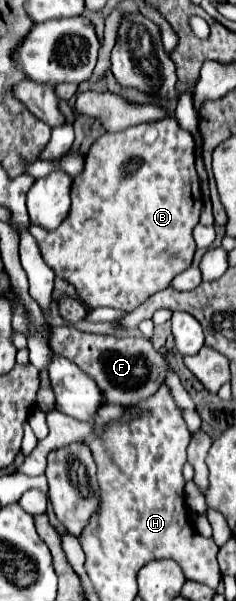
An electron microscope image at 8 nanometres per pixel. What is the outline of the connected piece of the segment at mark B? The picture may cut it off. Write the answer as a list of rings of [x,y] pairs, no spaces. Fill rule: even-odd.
[[[164,118],[164,120],[156,120],[156,122],[144,122],[144,124],[138,124],[138,126],[130,126],[130,128],[120,130],[120,132],[106,132],[104,136],[100,136],[90,146],[90,150],[88,150],[88,154],[84,158],[84,170],[74,178],[70,216],[56,230],[46,230],[46,228],[40,228],[40,226],[30,226],[30,234],[36,238],[38,246],[40,246],[40,252],[44,256],[44,262],[54,270],[54,274],[58,278],[66,280],[68,284],[72,284],[76,288],[80,300],[88,308],[106,306],[106,308],[130,312],[130,310],[138,308],[142,302],[146,302],[152,294],[170,288],[170,282],[174,280],[174,276],[178,276],[180,272],[184,272],[186,268],[190,268],[190,264],[194,260],[194,252],[196,252],[192,230],[198,224],[200,210],[202,210],[202,192],[200,192],[198,174],[196,174],[196,168],[194,168],[194,138],[192,138],[192,134],[184,132],[176,124],[176,120]]]

